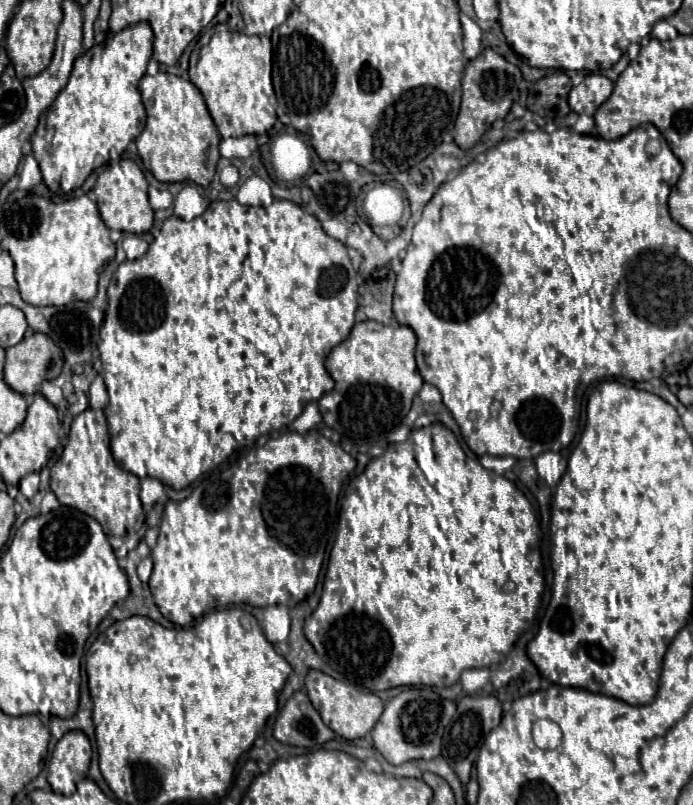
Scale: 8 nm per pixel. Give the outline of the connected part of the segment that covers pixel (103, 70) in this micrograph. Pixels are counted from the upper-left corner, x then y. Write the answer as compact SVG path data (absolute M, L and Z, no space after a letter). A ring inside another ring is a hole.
M136 23L94 45L74 61L66 87L46 109L44 123L36 127L30 139L50 191L70 193L80 189L94 169L120 160L128 143L144 131L146 111L138 93L138 81L146 73L152 41L150 25Z

